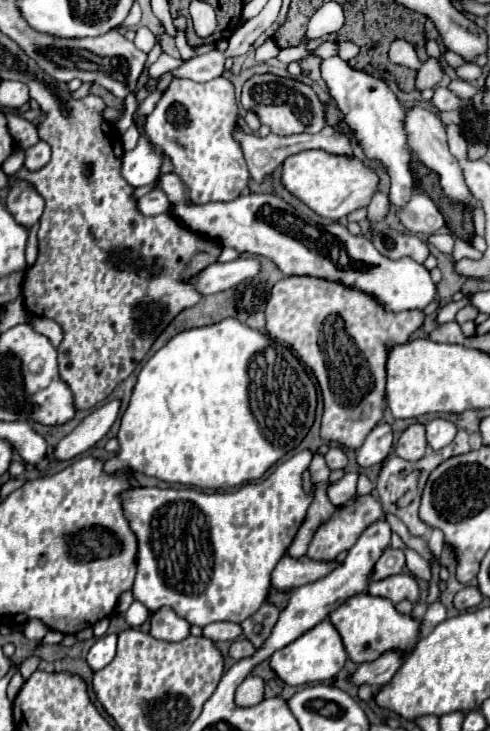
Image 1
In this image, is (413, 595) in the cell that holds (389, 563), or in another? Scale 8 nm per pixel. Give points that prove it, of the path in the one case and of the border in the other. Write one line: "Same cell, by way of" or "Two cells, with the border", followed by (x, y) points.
Two cells, with the border (369, 583), (384, 580), (384, 578), (388, 578), (388, 576), (395, 576), (396, 574), (403, 573)

